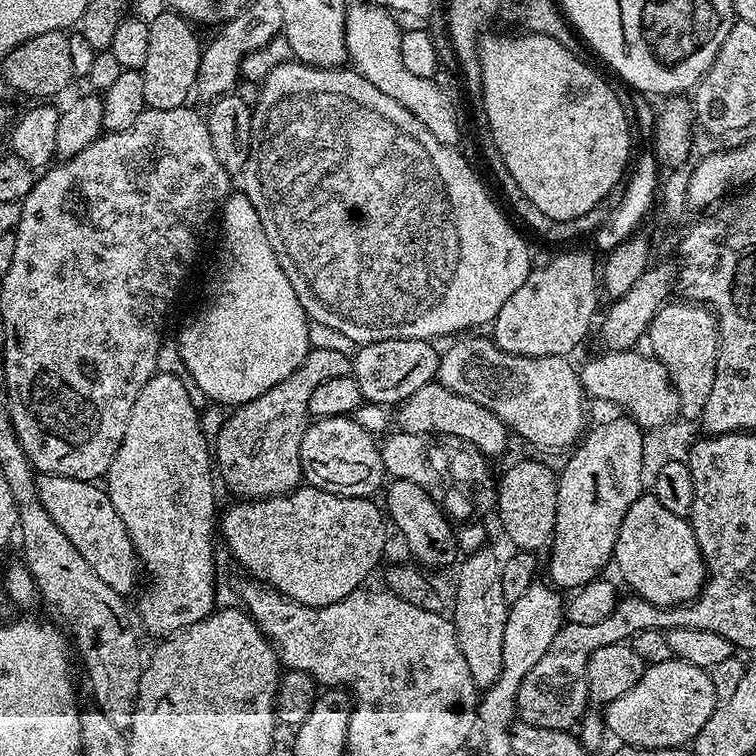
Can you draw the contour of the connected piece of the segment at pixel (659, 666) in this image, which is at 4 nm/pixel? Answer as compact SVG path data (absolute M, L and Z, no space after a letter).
M675 658L666 662L649 664L644 669L642 678L626 694L614 698L603 709L602 723L609 733L617 736L621 745L629 748L678 748L688 746L695 741L696 735L704 729L710 714L718 701L714 682L709 669L690 666L690 662Z

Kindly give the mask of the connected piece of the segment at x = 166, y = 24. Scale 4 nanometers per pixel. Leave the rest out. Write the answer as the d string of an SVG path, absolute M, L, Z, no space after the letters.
M166 10L158 14L158 18L148 21L148 29L149 50L146 66L142 69L144 103L154 110L183 108L189 103L188 95L193 95L196 86L202 40L196 37L197 29L189 21L179 12L171 10Z

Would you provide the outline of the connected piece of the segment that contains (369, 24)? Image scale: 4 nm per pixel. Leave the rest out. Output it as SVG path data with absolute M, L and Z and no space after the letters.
M354 2L348 4L344 23L344 29L347 32L348 60L354 65L355 71L370 82L374 82L374 86L378 86L378 90L382 90L382 94L394 98L394 102L398 102L398 106L406 106L406 110L410 110L410 114L414 114L414 118L418 118L418 122L422 122L422 126L426 126L426 130L430 130L430 134L434 134L434 138L438 138L438 142L453 146L459 145L460 120L456 117L458 116L457 109L447 101L446 95L439 89L435 79L414 78L414 74L410 74L410 70L406 70L402 66L401 25L396 25L397 17L389 9L379 3L376 4L354 4Z

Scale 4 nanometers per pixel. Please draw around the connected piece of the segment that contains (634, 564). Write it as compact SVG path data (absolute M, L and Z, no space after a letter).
M641 494L630 510L626 510L626 518L622 518L622 526L618 530L614 564L620 567L621 578L632 587L629 589L635 595L659 608L691 604L704 589L706 569L691 523L683 516L670 514L670 510L666 510L666 506L662 506L662 502L658 502L658 498L651 494Z

